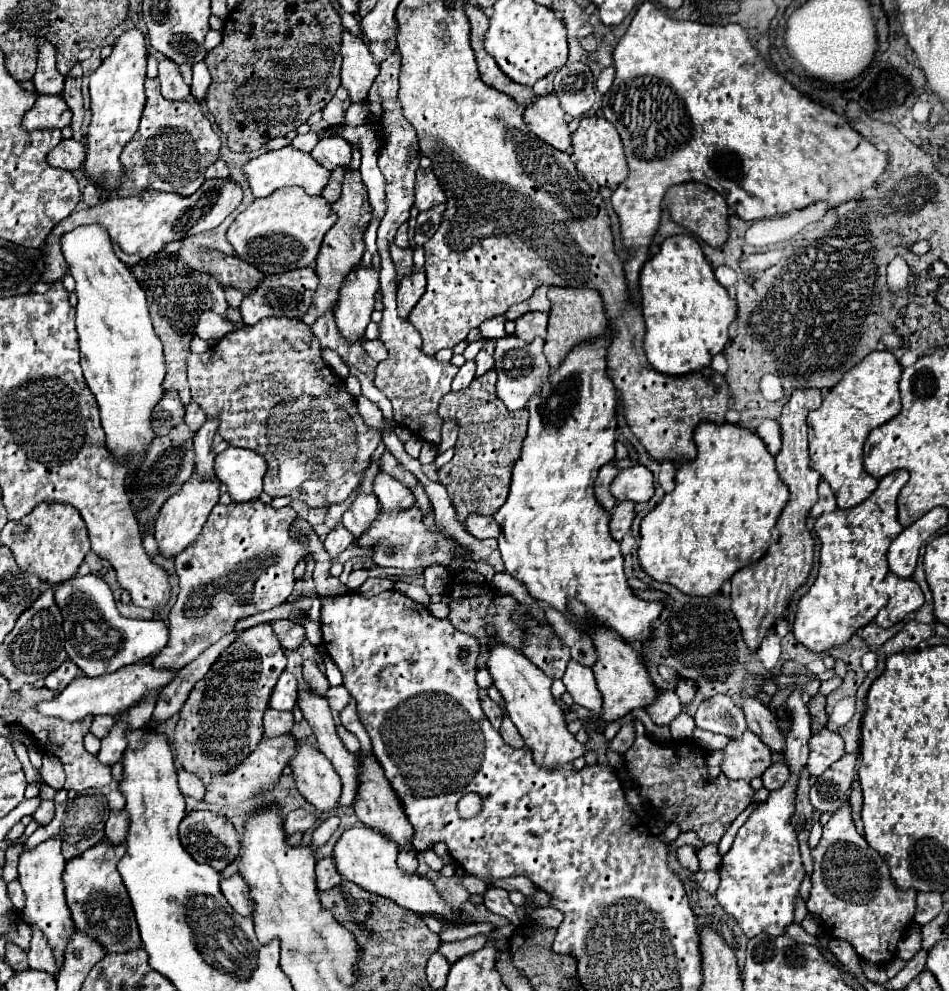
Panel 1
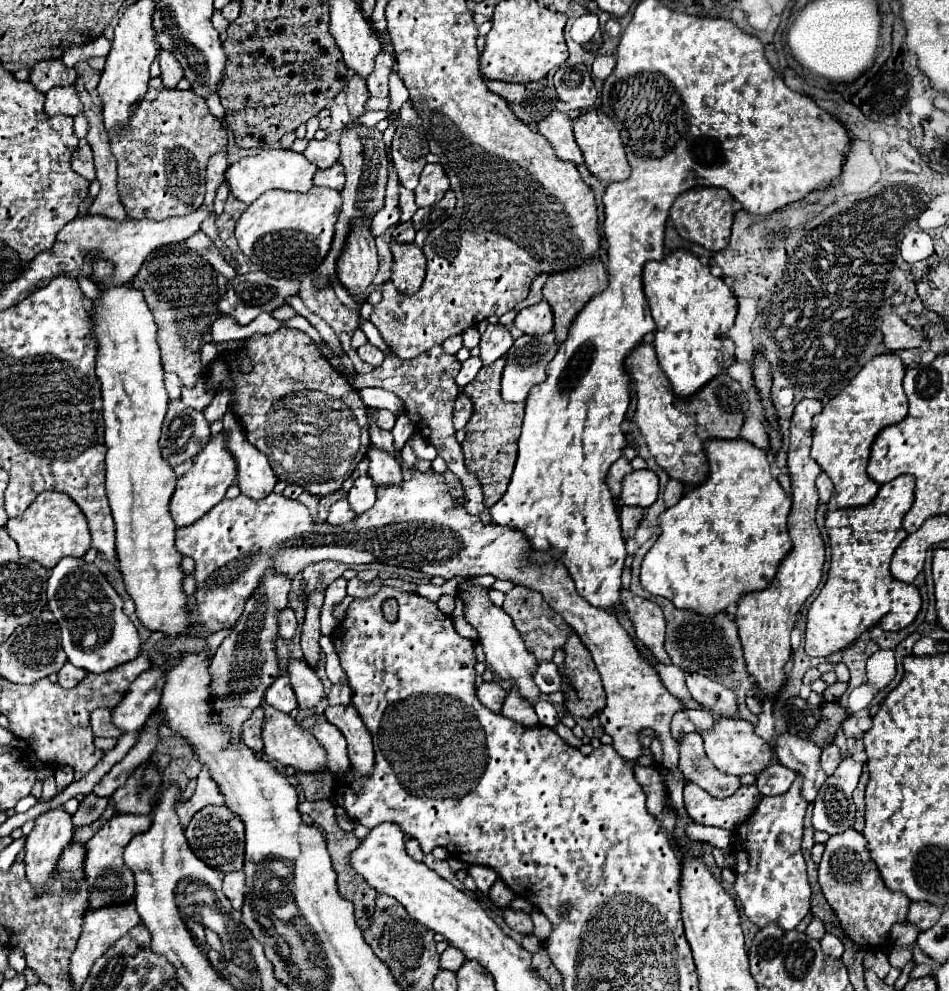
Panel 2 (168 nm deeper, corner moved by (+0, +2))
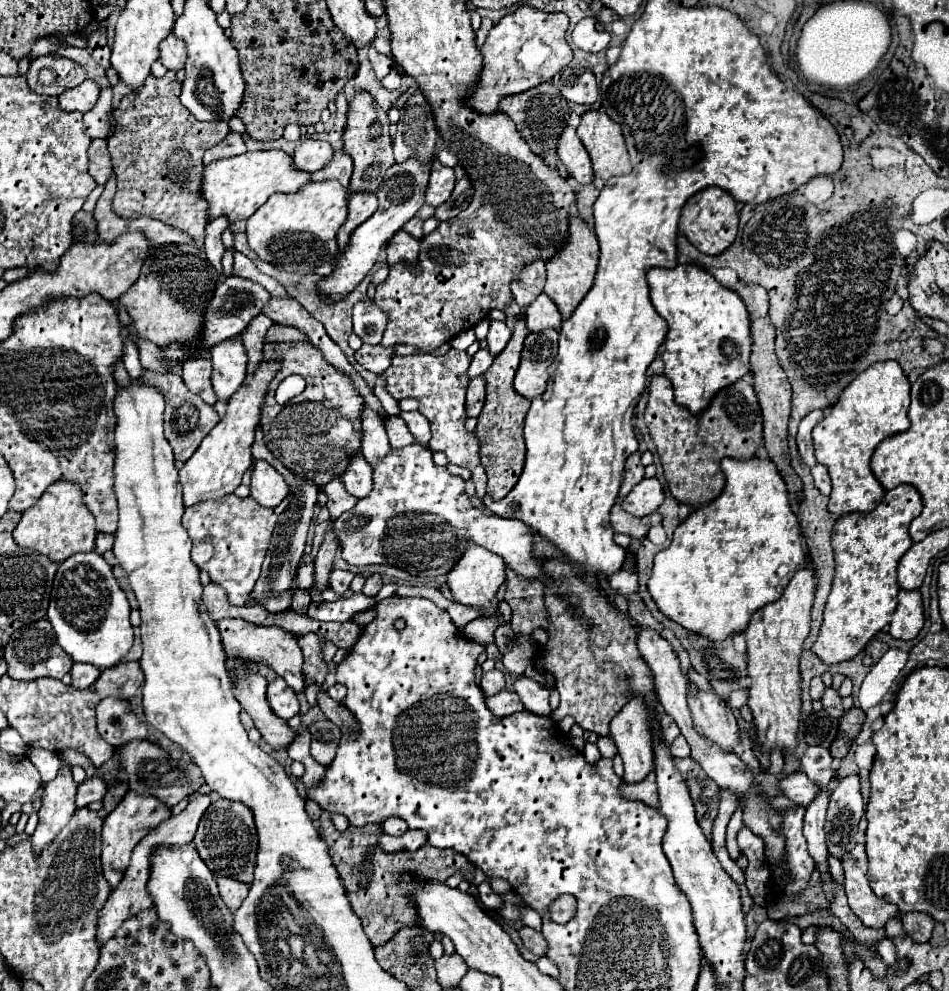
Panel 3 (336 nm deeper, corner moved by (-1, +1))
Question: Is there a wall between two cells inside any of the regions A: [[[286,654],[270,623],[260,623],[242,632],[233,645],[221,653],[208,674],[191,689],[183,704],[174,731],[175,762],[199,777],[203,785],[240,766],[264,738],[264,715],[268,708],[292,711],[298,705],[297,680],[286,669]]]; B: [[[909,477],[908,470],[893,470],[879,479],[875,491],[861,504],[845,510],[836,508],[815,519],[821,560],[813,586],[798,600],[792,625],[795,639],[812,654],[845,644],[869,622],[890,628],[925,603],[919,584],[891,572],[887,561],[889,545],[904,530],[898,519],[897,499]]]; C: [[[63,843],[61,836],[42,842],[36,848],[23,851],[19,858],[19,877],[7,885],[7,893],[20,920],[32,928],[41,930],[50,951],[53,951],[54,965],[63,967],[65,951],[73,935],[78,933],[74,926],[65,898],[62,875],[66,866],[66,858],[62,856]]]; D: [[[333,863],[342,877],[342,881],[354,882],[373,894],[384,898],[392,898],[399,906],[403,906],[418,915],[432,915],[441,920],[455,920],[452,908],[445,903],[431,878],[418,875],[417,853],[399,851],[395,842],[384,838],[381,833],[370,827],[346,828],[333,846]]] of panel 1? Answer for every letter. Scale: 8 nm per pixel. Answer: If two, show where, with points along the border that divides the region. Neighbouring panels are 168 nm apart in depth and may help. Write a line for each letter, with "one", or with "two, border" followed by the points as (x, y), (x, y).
A: two, border (286, 669), (278, 676), (274, 683), (268, 700), (268, 707)
B: two, border (889, 570), (883, 578), (887, 600), (885, 605), (874, 616), (874, 620)
C: two, border (18, 879), (21, 893), (24, 896), (24, 904), (19, 914)
D: two, border (400, 851), (398, 866), (403, 871), (416, 872)

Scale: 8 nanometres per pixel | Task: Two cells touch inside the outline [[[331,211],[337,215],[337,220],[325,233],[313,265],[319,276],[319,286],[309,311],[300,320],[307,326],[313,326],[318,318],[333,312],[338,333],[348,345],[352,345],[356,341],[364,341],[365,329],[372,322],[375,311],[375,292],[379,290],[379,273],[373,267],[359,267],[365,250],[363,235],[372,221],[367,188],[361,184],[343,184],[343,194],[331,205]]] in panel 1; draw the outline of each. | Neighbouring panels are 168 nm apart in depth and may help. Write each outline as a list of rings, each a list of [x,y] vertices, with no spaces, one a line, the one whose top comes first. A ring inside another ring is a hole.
[[[343,184],[343,194],[335,204],[331,205],[331,211],[337,215],[337,220],[328,230],[328,233],[325,233],[316,263],[313,265],[319,276],[319,286],[317,286],[309,311],[300,319],[307,326],[313,326],[315,322],[318,322],[318,318],[328,314],[328,312],[335,311],[335,306],[339,302],[339,292],[343,287],[345,278],[356,266],[359,266],[365,250],[363,235],[367,231],[370,221],[372,221],[367,188],[361,186],[361,184]]]
[[[356,266],[345,278],[339,302],[333,312],[338,333],[348,345],[364,341],[365,329],[375,311],[375,292],[379,290],[379,273]]]

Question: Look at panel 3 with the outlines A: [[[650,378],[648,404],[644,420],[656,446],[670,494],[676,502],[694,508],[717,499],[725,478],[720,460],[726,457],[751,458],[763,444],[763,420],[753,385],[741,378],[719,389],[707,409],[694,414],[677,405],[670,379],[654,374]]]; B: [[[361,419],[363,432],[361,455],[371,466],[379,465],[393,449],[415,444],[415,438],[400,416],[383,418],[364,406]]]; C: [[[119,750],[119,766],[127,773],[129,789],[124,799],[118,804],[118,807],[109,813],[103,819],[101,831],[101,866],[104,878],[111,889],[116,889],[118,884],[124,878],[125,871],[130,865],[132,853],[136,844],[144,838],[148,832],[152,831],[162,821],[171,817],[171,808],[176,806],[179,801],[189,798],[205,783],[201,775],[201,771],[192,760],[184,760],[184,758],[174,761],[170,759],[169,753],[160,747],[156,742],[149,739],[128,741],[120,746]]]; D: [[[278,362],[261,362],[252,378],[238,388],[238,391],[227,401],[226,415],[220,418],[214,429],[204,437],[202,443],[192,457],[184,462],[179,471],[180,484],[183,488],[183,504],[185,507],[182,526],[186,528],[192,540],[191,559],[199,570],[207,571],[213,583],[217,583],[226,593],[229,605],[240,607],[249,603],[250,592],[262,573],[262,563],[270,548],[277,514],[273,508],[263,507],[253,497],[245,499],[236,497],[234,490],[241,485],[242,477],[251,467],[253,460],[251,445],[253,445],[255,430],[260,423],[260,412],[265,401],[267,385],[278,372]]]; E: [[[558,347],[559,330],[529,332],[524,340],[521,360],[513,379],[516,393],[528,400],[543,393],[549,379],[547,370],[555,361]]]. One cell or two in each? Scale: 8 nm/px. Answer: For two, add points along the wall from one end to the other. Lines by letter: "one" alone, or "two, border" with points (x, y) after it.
A: one
B: two, border (385, 418), (385, 431), (389, 444), (393, 448)
C: two, border (128, 792), (133, 791), (138, 794), (154, 796), (170, 808)
D: two, border (233, 494), (230, 493), (220, 498), (204, 500), (185, 508)
E: one

